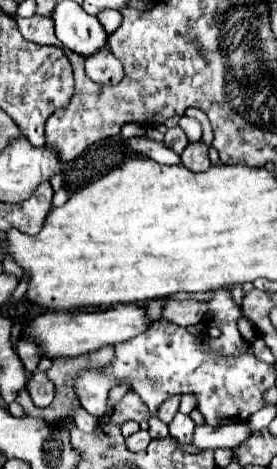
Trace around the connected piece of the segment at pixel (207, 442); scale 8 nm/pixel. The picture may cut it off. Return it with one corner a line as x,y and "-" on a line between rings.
231,423
227,427
195,427
191,445
197,449
217,449
217,447
235,447
249,437
247,423

